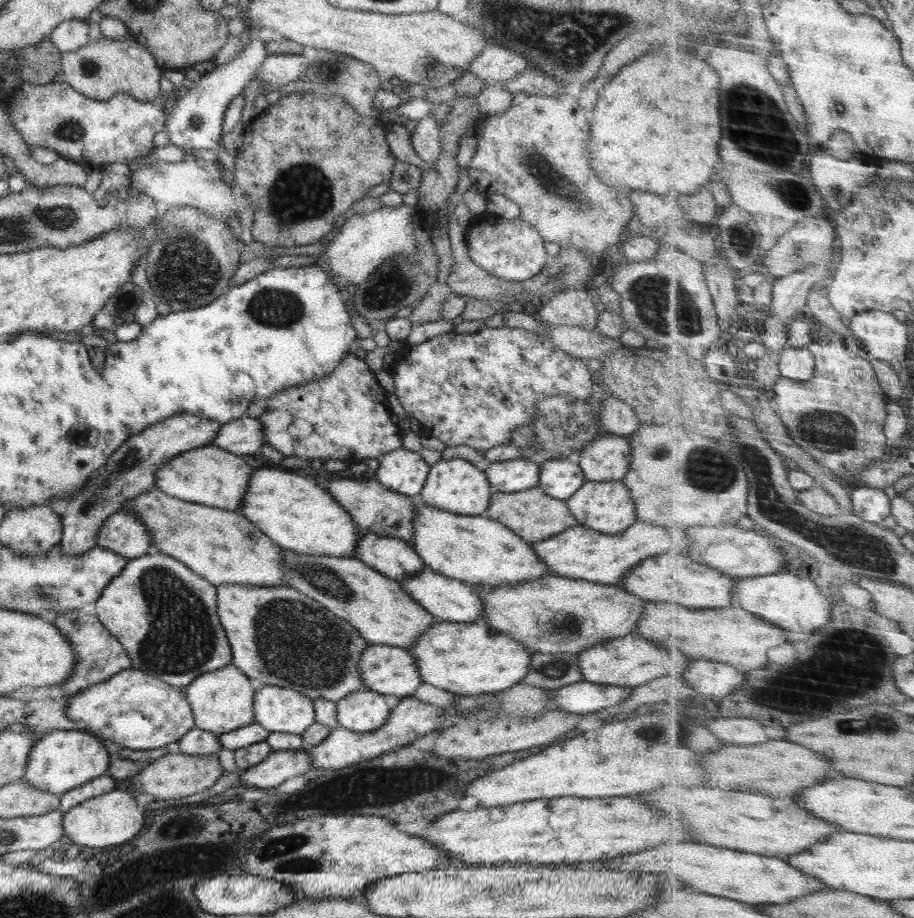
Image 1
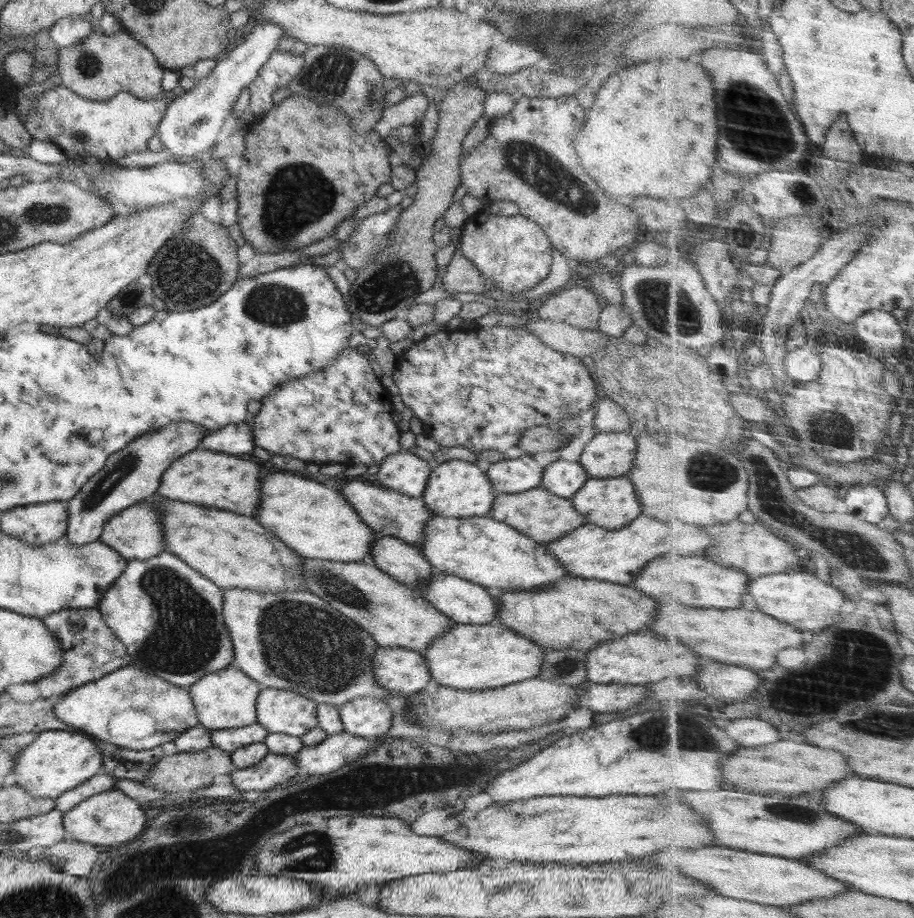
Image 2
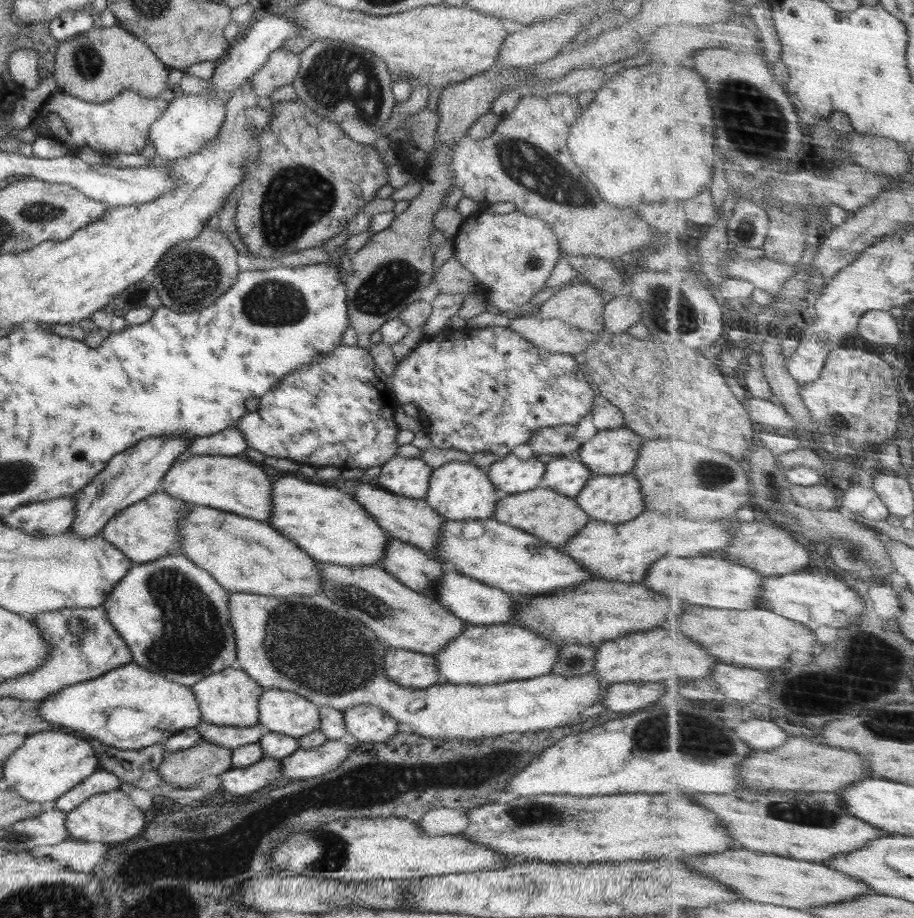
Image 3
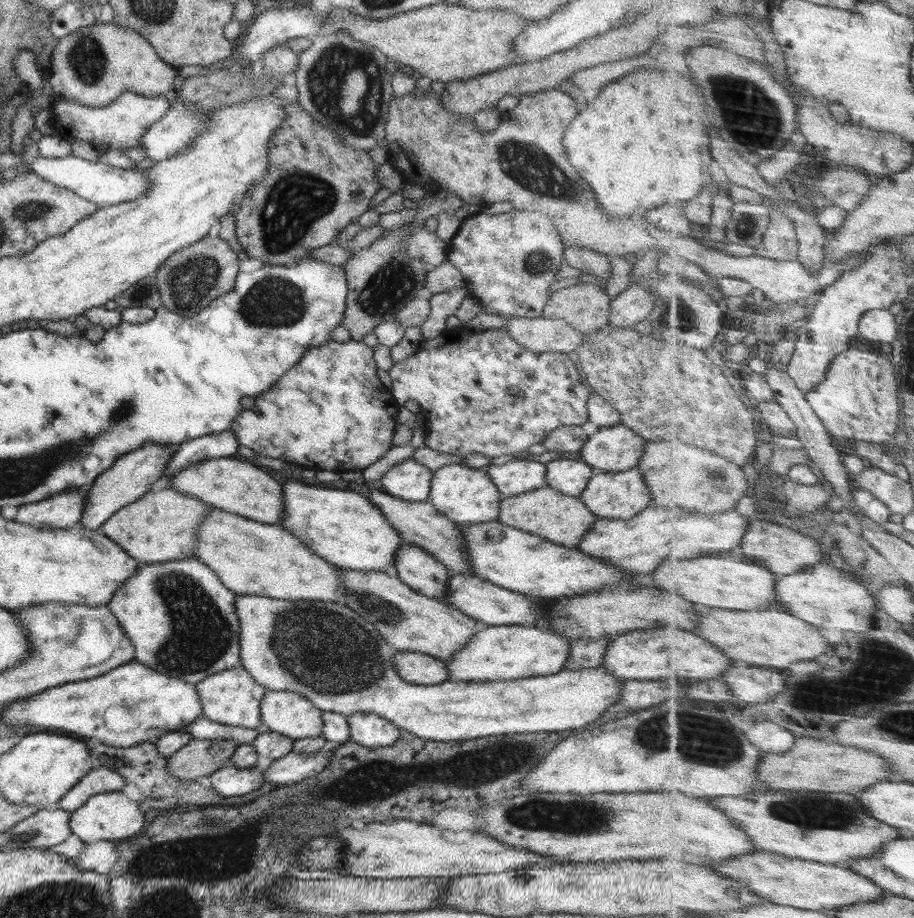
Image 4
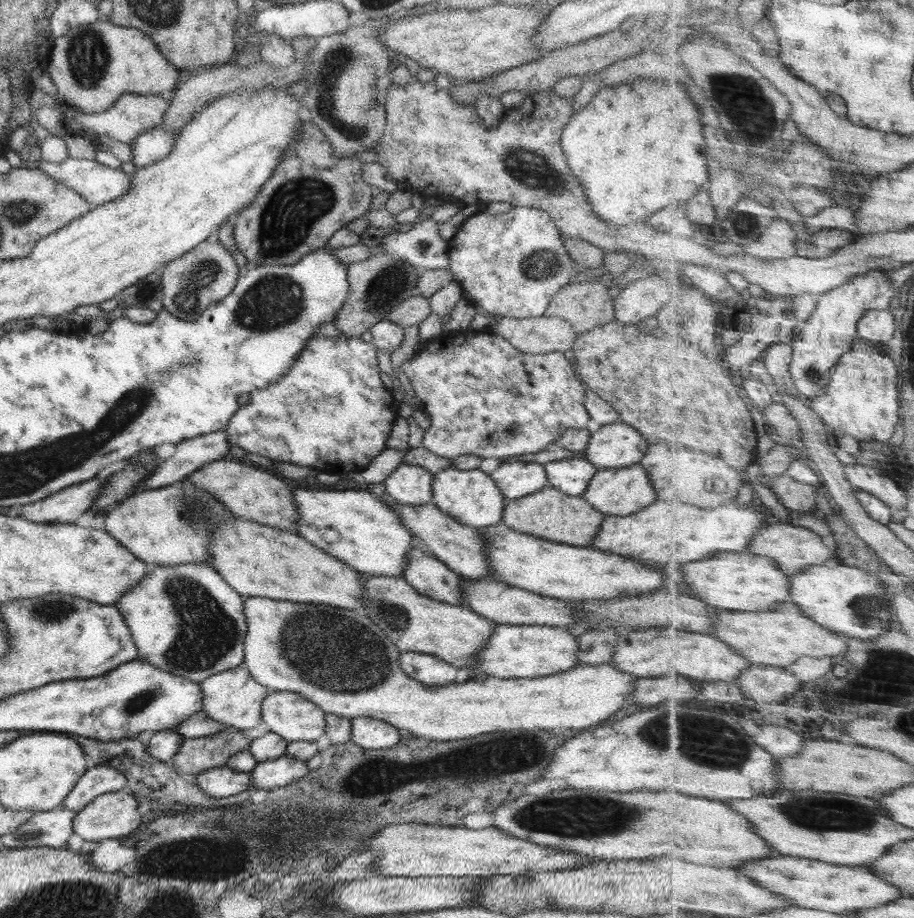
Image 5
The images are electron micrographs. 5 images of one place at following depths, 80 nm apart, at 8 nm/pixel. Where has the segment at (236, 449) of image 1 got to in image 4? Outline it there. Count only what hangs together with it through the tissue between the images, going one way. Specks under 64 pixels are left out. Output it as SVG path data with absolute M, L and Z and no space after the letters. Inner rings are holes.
M230 429L188 439L185 443L179 444L178 450L173 452L169 466L159 479L166 478L168 481L175 472L201 460L233 457L238 452L238 446L236 435Z

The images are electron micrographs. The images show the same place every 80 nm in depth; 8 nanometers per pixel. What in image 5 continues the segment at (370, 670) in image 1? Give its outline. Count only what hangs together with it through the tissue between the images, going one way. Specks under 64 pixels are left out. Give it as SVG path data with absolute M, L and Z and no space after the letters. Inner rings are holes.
M401 652L399 667L410 678L428 686L442 686L470 680L468 672L426 653Z

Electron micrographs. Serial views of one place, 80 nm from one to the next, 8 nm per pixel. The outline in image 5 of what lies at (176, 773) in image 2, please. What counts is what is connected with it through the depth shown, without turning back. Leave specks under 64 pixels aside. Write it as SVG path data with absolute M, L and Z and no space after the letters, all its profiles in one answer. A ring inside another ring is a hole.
M234 728L210 736L185 739L173 756L171 767L184 777L195 778L209 768L224 767L236 752L249 750L252 741Z

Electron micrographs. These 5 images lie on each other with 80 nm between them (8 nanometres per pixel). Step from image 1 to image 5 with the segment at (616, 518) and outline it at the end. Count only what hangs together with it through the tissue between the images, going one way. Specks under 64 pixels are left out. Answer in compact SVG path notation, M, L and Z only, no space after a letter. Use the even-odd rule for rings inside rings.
M640 464L630 467L598 469L590 479L582 496L604 516L628 516L658 499L646 469Z

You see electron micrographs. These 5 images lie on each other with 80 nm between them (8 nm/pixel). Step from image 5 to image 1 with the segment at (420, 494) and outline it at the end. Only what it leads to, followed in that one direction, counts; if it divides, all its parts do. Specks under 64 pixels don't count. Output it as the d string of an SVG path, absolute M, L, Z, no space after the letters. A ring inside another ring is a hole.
M402 446L382 455L378 462L376 480L382 486L418 499L430 470L420 453Z

